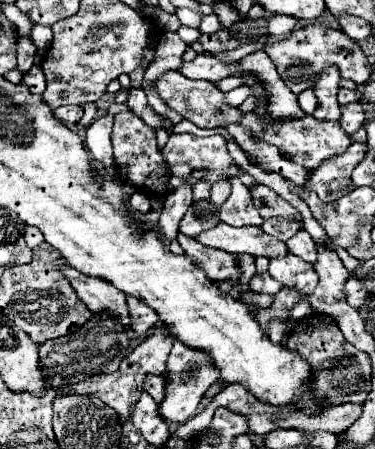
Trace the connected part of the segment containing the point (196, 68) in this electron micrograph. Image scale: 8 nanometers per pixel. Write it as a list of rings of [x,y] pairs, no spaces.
[[[200,54],[192,62],[182,62],[178,72],[184,74],[186,78],[190,78],[190,80],[218,82],[218,80],[230,76],[230,64],[222,62],[218,56]]]

